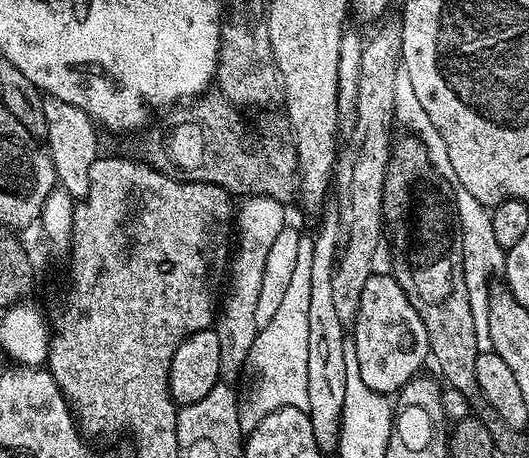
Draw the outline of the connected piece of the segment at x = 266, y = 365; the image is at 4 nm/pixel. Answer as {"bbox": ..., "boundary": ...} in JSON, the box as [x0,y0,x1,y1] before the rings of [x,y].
{"bbox":[241,235,314,431],"boundary":[[[303,235],[298,244],[297,264],[290,279],[286,296],[274,314],[269,327],[260,329],[255,336],[249,358],[250,368],[255,368],[255,386],[251,398],[246,399],[241,409],[244,430],[250,431],[256,423],[273,411],[284,407],[307,410],[308,398],[308,326],[309,295],[312,294],[312,262],[314,236]]]}

